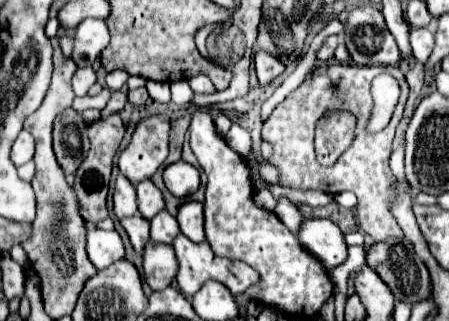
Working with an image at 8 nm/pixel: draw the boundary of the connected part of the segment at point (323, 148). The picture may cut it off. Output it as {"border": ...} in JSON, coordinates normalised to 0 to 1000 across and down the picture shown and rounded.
{"border":[[[731,346],[704,389],[699,458],[713,514],[744,514],[788,433],[793,364],[775,346]]]}

